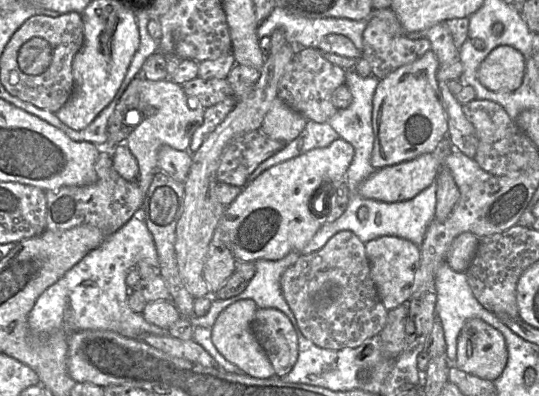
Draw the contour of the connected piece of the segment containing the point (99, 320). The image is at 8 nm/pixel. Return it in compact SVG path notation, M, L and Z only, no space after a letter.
M135 214L37 298L28 315L31 333L48 335L56 330L64 330L68 334L82 330L106 330L130 339L137 339L145 332L167 335L168 329L149 323L142 313L133 312L128 306L131 288L126 285L125 277L138 262L146 262L156 270L159 267L153 237L143 217Z

